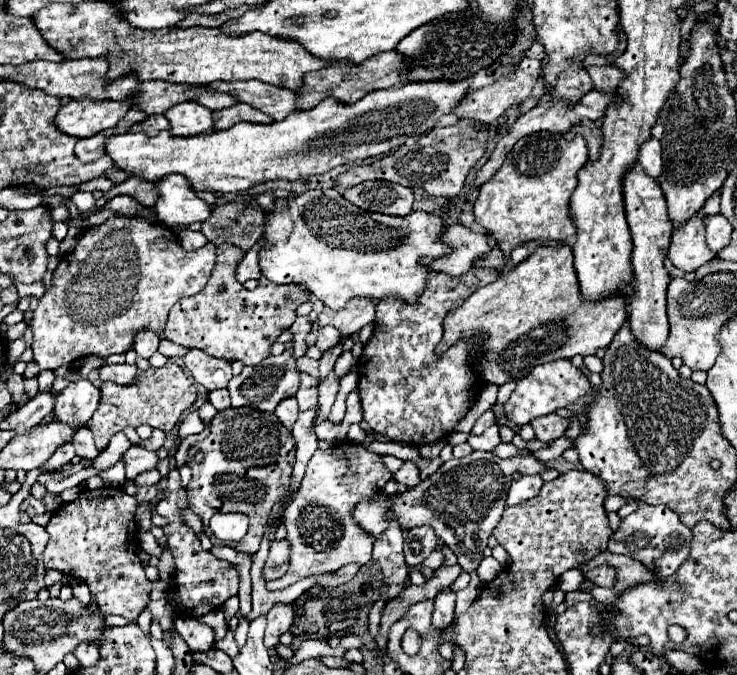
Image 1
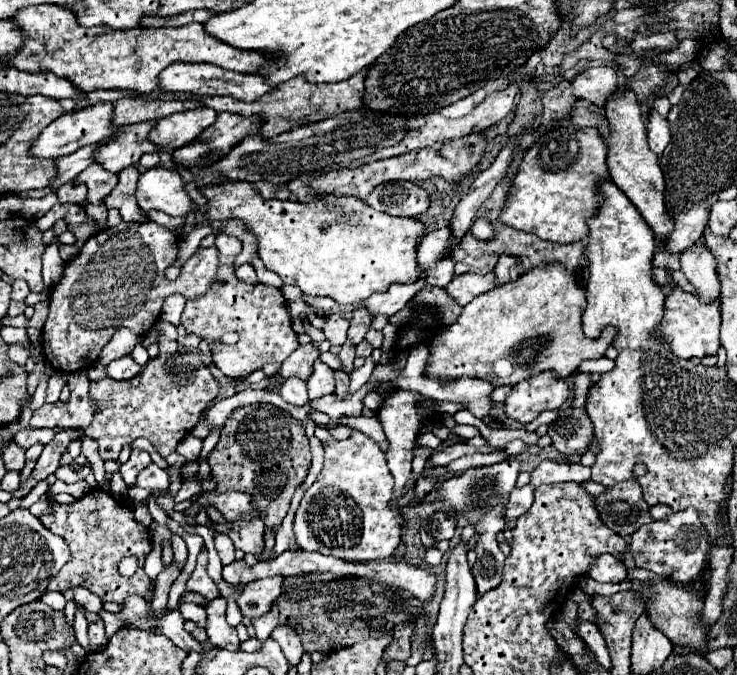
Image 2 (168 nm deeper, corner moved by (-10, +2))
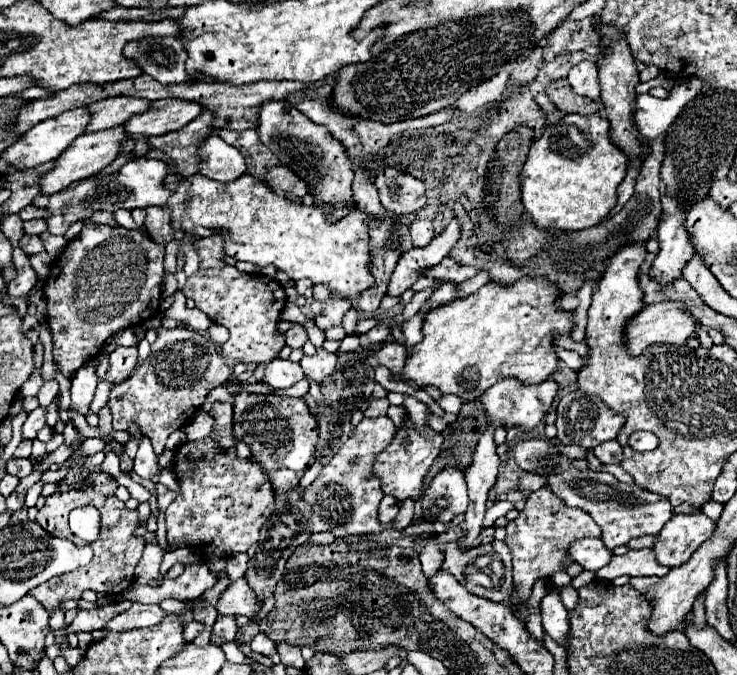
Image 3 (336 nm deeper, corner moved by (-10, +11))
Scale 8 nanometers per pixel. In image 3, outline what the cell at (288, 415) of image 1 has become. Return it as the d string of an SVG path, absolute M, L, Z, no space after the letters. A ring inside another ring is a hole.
M274 358L272 362L266 364L264 370L264 382L270 384L272 388L288 388L304 378L304 372L298 362L292 360L282 360Z

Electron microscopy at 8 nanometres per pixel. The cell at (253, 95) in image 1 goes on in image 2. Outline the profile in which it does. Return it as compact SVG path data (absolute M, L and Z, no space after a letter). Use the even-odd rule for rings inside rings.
M172 63L172 65L168 65L160 73L160 89L164 89L164 91L168 89L172 93L184 91L184 93L194 93L194 95L226 95L226 97L234 97L244 103L258 101L258 97L272 91L270 85L266 85L266 81L262 81L262 77L258 77L258 75L232 73L232 71L224 71L210 63Z

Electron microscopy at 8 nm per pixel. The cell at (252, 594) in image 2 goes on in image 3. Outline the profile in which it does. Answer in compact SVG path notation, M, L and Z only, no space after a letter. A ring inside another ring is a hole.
M240 578L240 580L232 582L230 588L226 588L226 592L220 596L220 600L216 604L216 610L222 616L244 614L248 618L254 618L260 610L260 604L258 604L252 588L248 586L246 578Z

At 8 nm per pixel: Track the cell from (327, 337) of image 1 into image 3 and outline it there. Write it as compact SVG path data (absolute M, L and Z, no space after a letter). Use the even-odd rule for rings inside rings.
M330 296L326 300L314 300L312 304L312 312L314 312L314 320L318 324L318 328L328 330L330 326L342 324L344 314L350 310L350 300L342 298L342 296Z

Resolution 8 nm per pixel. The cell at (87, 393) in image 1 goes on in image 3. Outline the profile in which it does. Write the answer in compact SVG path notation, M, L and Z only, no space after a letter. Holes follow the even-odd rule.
M36 408L28 414L28 420L22 426L22 440L34 440L36 432L46 424L46 408Z

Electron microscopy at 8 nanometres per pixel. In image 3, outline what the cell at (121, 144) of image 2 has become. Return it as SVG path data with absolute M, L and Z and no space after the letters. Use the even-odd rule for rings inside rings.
M114 126L114 128L108 128L108 130L100 130L100 132L92 132L92 134L82 134L82 136L78 136L78 138L60 154L60 158L58 158L56 164L54 164L54 168L52 168L50 172L46 172L46 174L38 180L40 194L52 196L52 194L68 188L72 182L80 182L80 180L84 180L84 178L88 178L88 176L94 176L94 174L98 174L100 170L104 170L110 162L116 160L124 136L126 136L124 126Z

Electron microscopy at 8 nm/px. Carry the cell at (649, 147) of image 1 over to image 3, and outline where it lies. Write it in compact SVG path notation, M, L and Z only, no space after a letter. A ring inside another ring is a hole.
M686 78L678 80L670 92L668 98L660 100L650 94L636 96L634 102L634 128L636 132L646 138L654 140L656 136L664 134L668 126L674 122L674 118L680 114L684 104L692 100L702 88L702 82L698 78Z

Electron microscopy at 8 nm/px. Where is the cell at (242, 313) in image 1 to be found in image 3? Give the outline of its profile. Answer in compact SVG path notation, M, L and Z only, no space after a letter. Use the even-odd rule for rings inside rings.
M218 234L196 240L196 252L200 258L200 268L186 278L182 292L186 298L192 298L196 308L200 308L212 322L230 330L228 342L222 344L222 356L248 364L264 364L274 360L286 344L284 334L274 334L274 328L280 322L280 312L286 304L284 288L276 280L262 274L246 274L224 264L222 236Z

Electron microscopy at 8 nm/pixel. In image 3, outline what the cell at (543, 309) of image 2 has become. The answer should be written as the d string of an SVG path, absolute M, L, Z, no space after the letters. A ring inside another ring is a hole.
M524 278L510 286L498 286L494 282L482 286L468 298L452 300L446 306L428 312L422 326L422 342L406 352L406 362L400 374L392 374L394 380L410 380L418 388L434 386L442 396L454 394L462 402L472 402L480 398L490 386L504 378L516 378L524 386L540 384L550 378L558 366L558 356L554 354L552 338L558 334L570 334L574 328L572 312L556 310L558 288L544 278Z

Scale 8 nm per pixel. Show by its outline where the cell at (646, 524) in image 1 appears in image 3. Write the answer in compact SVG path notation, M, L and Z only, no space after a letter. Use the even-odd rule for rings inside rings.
M704 512L698 514L676 514L670 524L662 528L656 536L654 554L660 564L664 566L680 566L690 560L692 552L706 542L714 532L714 520L708 518Z

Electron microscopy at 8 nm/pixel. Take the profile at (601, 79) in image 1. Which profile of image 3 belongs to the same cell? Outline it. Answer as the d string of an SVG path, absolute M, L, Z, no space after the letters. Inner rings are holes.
M580 62L568 72L568 82L572 90L584 98L596 100L600 96L598 88L598 66L596 62Z

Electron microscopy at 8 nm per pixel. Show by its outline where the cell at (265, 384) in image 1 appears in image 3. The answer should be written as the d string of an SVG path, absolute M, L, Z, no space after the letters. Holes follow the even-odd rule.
M292 324L290 330L288 330L284 336L286 336L286 344L288 344L290 348L302 348L304 342L308 340L306 330L304 330L302 324Z

